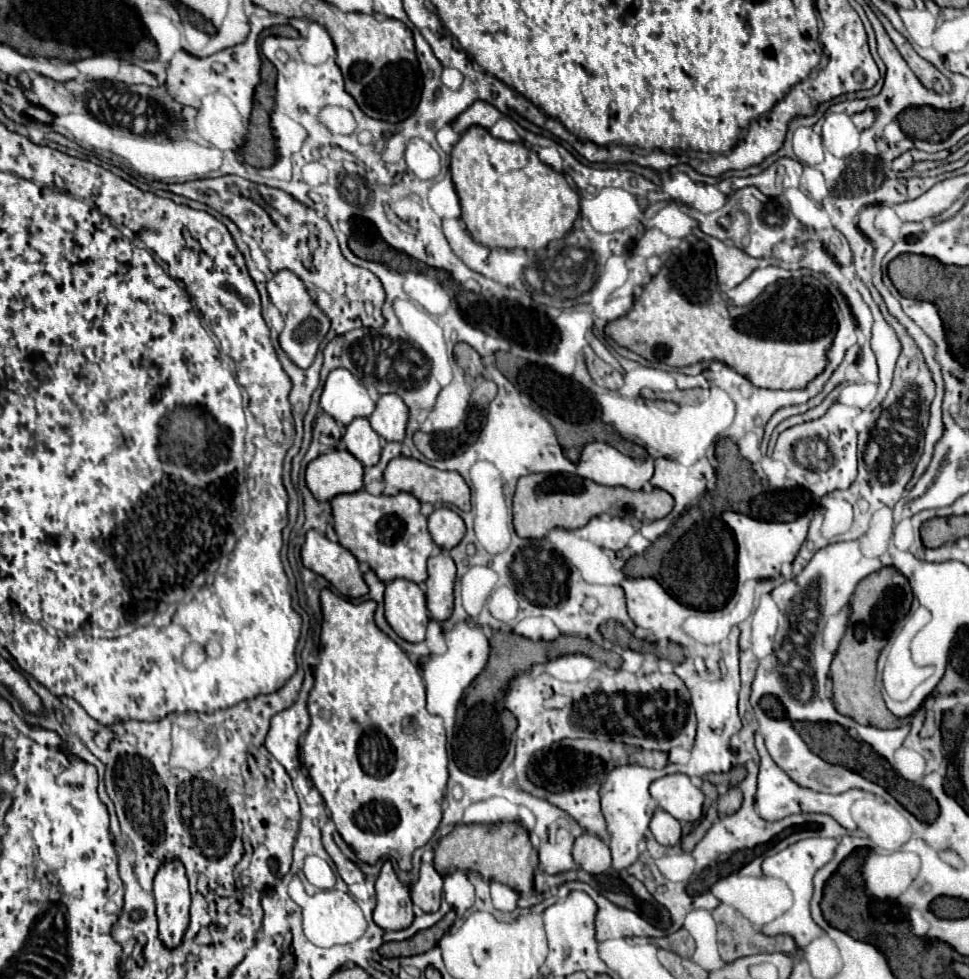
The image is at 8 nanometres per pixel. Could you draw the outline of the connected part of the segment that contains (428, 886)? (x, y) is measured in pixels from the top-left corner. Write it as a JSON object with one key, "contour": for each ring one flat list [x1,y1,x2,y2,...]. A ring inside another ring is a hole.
{"contour":[[423,862,419,880,411,886,413,904,419,906,423,912,437,912,441,904,441,892,443,892,443,878,433,868,433,864]]}

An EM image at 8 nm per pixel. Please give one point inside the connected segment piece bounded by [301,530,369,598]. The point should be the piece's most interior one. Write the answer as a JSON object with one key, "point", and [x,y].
{"point":[329,559]}

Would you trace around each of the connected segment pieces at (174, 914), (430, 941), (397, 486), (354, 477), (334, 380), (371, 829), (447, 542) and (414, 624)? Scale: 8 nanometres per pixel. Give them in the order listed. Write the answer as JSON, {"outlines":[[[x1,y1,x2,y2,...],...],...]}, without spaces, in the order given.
{"outlines":[[[181,862,161,866,155,876,155,902,159,920,159,938,165,948,177,948,189,926,189,884]],[[451,910,441,922,437,922,433,928,421,930,417,932,413,938,403,940,403,942,387,942,379,948,379,954,385,958,397,958,397,956,415,956,415,954,423,954,427,950,431,950,433,946,437,946,439,938,453,926,457,914]],[[407,456,393,458,385,468,383,482,385,482,383,494,387,494,387,496,395,496,399,492,409,492,419,502,429,502,429,504,447,502,447,504,457,506,459,510,465,510,465,512,471,510,471,490,469,490,467,482,463,480,461,474,457,474,457,472,441,472,441,470,431,468,431,466,427,466,427,464,423,464,423,462,415,460,415,458,407,458]],[[331,450,309,462,305,480,311,494,325,502,337,494,361,490,363,464,347,450]],[[335,368,329,372,319,404,323,412,343,426,361,416,369,418,375,410,375,402,371,400,367,388,345,368]],[[325,588,321,592,321,606,323,606,323,624,321,624,321,648,319,648,319,666,315,670,315,686,309,694,309,714,311,714,311,726,303,738,301,744,301,756,303,762,309,770,309,776,315,784,315,788,319,790,319,794,323,796,327,808,331,810,331,820,337,826,337,832,341,834,341,838,353,848,355,856,361,862,367,864,375,864,381,856,391,856,397,860,401,870,411,870,411,854,425,846,431,836,435,834,439,822,441,822,441,802,445,796,445,786,447,786,447,750,445,750,445,728,443,728,443,720,439,716,433,716,427,712,425,708,425,684,421,678,419,668,409,660,409,656,385,634,377,628,373,614,377,604,373,600,361,602,361,604,353,604,337,594,333,594,329,588]],[[443,506,429,516,429,534,439,548,451,550,465,536,465,522,457,512]],[[393,580,385,588,385,618,407,642,423,642,429,624,425,592,409,580]]]}

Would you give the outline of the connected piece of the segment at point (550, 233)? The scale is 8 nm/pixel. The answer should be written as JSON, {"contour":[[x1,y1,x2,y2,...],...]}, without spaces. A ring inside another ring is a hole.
{"contour":[[471,126,451,152,451,176,461,202,461,220,475,242,491,248,525,248,539,250,551,240,561,240,579,216,581,196,571,188,563,174,543,164,535,150,521,142,505,142,491,136,481,126]]}

